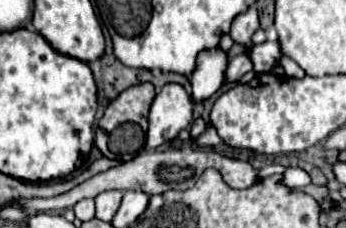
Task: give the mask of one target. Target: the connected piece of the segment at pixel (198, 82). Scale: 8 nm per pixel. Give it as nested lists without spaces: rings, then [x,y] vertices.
[[[221,49],[203,51],[197,57],[197,69],[191,75],[191,99],[203,103],[215,95],[224,83],[227,55]]]

